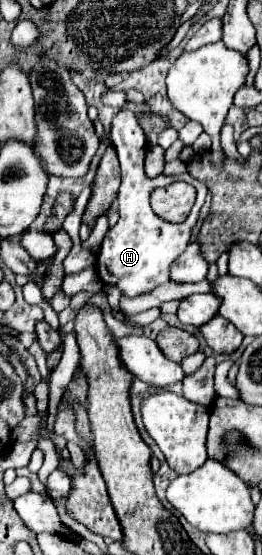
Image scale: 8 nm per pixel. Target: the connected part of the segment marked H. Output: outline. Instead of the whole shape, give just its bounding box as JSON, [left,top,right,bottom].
[97,111,207,297]

